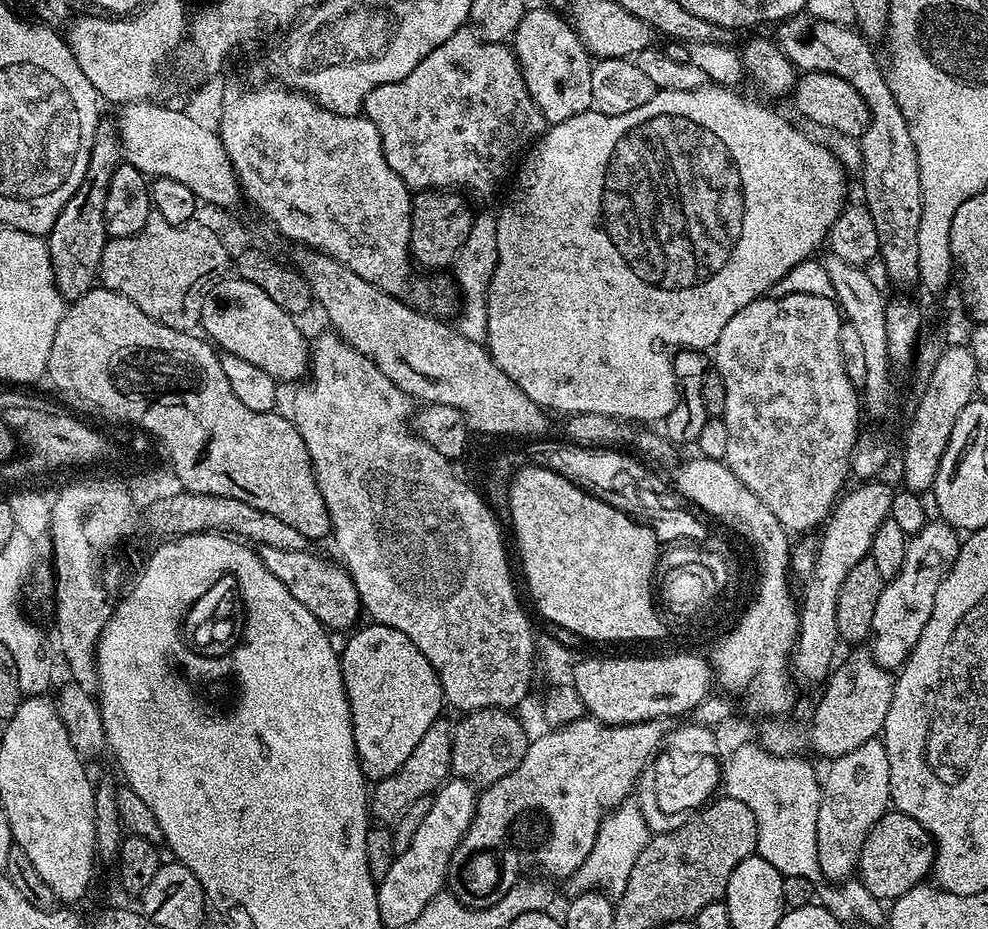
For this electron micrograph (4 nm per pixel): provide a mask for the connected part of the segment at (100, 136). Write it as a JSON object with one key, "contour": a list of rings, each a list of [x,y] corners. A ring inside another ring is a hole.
{"contour":[[[101,119],[96,125],[96,137],[90,150],[90,162],[86,166],[86,174],[78,190],[70,194],[70,202],[62,206],[62,214],[58,214],[54,226],[46,237],[56,289],[65,301],[71,302],[82,298],[91,288],[97,287],[104,246],[110,239],[104,225],[106,194],[110,178],[121,162],[120,129],[113,121],[111,124],[110,121]]]}

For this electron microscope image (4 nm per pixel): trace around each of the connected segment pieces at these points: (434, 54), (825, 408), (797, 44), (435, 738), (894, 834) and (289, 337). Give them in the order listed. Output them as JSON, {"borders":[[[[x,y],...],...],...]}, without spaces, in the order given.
{"borders":[[[[468,26],[459,28],[453,36],[446,38],[446,42],[442,42],[442,46],[430,50],[430,54],[426,54],[426,58],[422,58],[422,62],[418,62],[418,66],[414,66],[414,70],[410,70],[410,74],[406,74],[404,80],[375,88],[364,99],[362,112],[370,122],[374,122],[382,138],[382,154],[386,154],[386,162],[390,162],[390,170],[394,170],[394,174],[402,178],[402,182],[409,190],[463,190],[465,193],[473,192],[476,196],[488,196],[491,192],[499,190],[500,183],[508,172],[508,163],[512,159],[515,161],[525,149],[537,143],[546,131],[542,110],[538,110],[534,98],[530,98],[526,90],[526,82],[520,73],[520,63],[516,61],[516,53],[507,43],[492,44],[489,40],[481,40],[479,35]]],[[[786,294],[785,297],[776,299],[765,295],[759,300],[750,302],[726,322],[722,334],[718,334],[718,342],[714,345],[714,371],[726,382],[726,410],[722,419],[726,422],[726,431],[730,433],[728,449],[724,463],[770,510],[774,510],[774,518],[782,522],[789,533],[808,532],[811,528],[819,529],[831,515],[838,497],[845,491],[844,479],[849,479],[852,466],[852,453],[856,450],[860,432],[860,412],[862,416],[862,396],[857,385],[846,378],[846,366],[842,358],[842,346],[838,346],[838,334],[842,323],[842,313],[835,300],[818,298],[818,294]]],[[[796,13],[781,21],[775,29],[776,45],[795,69],[832,73],[849,82],[862,95],[871,111],[866,130],[858,137],[864,167],[862,203],[874,218],[878,229],[879,259],[886,262],[888,283],[896,290],[912,290],[920,283],[918,274],[918,222],[922,218],[922,186],[918,166],[920,154],[914,150],[912,128],[889,88],[887,75],[879,66],[871,44],[859,31],[847,25],[818,20],[809,13]]],[[[441,718],[433,722],[430,730],[422,734],[422,742],[418,742],[414,754],[410,754],[410,758],[406,758],[406,762],[402,762],[402,766],[398,766],[398,770],[390,774],[390,778],[375,781],[370,792],[370,808],[375,815],[377,812],[384,819],[381,821],[388,822],[388,819],[391,821],[399,817],[410,806],[410,802],[423,796],[432,796],[449,779],[452,771],[453,725],[447,724],[446,720]]],[[[889,810],[872,827],[862,846],[858,879],[874,899],[894,902],[902,894],[914,890],[929,879],[935,860],[936,844],[929,832],[921,824],[914,822],[914,818]]],[[[225,278],[204,296],[199,327],[217,349],[237,356],[258,370],[266,370],[277,382],[305,379],[310,363],[310,340],[296,325],[297,317],[282,310],[266,290],[239,278]]]]}

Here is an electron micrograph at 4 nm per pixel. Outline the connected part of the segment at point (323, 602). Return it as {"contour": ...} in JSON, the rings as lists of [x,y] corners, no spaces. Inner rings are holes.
{"contour":[[[261,544],[258,551],[266,570],[270,570],[270,574],[274,574],[278,578],[278,582],[282,582],[282,586],[286,586],[286,590],[290,590],[290,594],[294,594],[294,598],[298,598],[298,602],[302,602],[302,606],[306,606],[310,610],[310,614],[314,614],[314,618],[318,618],[318,622],[324,625],[325,629],[348,628],[347,630],[352,630],[357,627],[358,621],[356,619],[362,616],[360,595],[351,576],[339,563],[336,563],[337,565],[331,564],[330,561],[315,556],[312,550],[302,552],[298,550],[278,550],[274,546]]]}

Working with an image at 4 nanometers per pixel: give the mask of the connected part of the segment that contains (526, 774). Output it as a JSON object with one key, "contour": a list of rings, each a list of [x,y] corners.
{"contour":[[[572,718],[566,726],[544,730],[537,740],[535,737],[529,743],[522,762],[513,772],[506,774],[506,778],[498,778],[498,782],[487,785],[479,793],[474,818],[456,848],[474,848],[482,842],[482,838],[492,842],[490,848],[498,848],[492,852],[492,858],[496,860],[496,868],[500,872],[498,894],[501,897],[517,887],[522,876],[516,871],[516,858],[512,854],[518,836],[528,836],[528,846],[524,842],[524,848],[528,848],[528,864],[532,870],[539,869],[541,864],[552,876],[573,876],[578,866],[586,862],[586,854],[590,854],[594,846],[605,815],[633,795],[636,781],[645,768],[653,763],[666,735],[666,724],[662,720],[647,720],[641,724],[604,724],[600,720],[583,719]]]}

